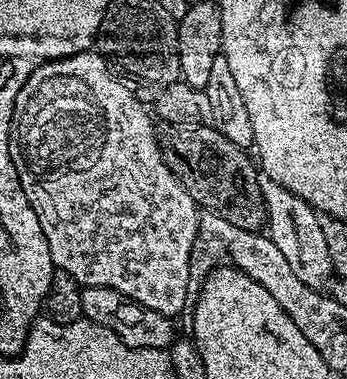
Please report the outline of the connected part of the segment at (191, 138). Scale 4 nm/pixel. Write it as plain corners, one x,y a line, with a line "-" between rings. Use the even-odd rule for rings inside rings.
201,121
162,124
156,134
167,167
198,207
227,219
227,223
235,223
235,227
243,227
243,231
255,233
265,229
259,171
246,150
225,139
211,124

